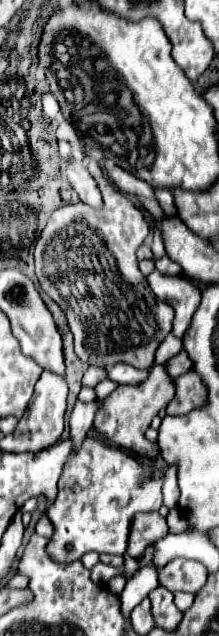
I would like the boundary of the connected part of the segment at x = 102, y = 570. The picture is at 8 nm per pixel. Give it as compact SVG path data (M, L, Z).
M96 563L92 569L92 581L96 583L108 583L114 575L124 575L124 567L108 567L104 563Z

